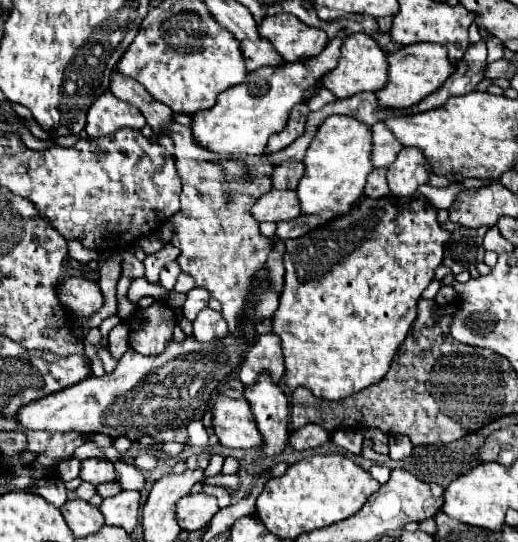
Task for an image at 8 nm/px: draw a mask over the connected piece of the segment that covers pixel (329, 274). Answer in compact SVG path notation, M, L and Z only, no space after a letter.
M365 198L357 208L353 208L349 214L339 216L337 220L301 236L295 240L287 240L287 252L285 252L285 286L279 298L279 308L273 314L273 334L277 334L281 338L281 350L283 350L283 358L285 358L285 384L295 390L299 386L309 388L313 392L315 398L321 400L341 400L347 398L355 392L361 392L363 388L373 386L375 382L381 382L393 362L395 352L399 350L399 346L403 344L415 316L417 316L417 300L421 298L423 290L429 286L429 282L433 280L435 268L441 264L443 260L443 244L449 240L449 232L443 230L437 222L437 210L433 206L427 206L425 198L419 200L411 200L409 204L399 204L393 198L379 198L379 200L371 200Z

